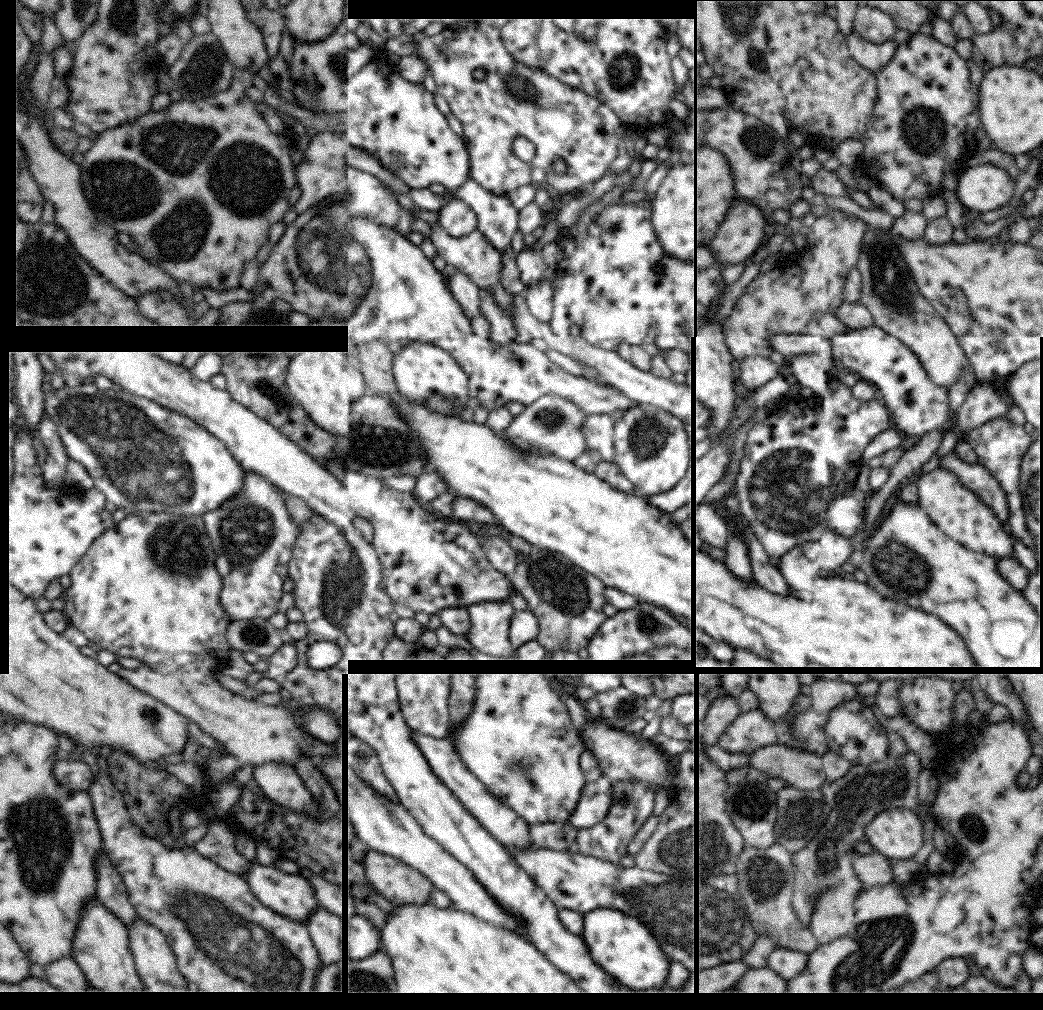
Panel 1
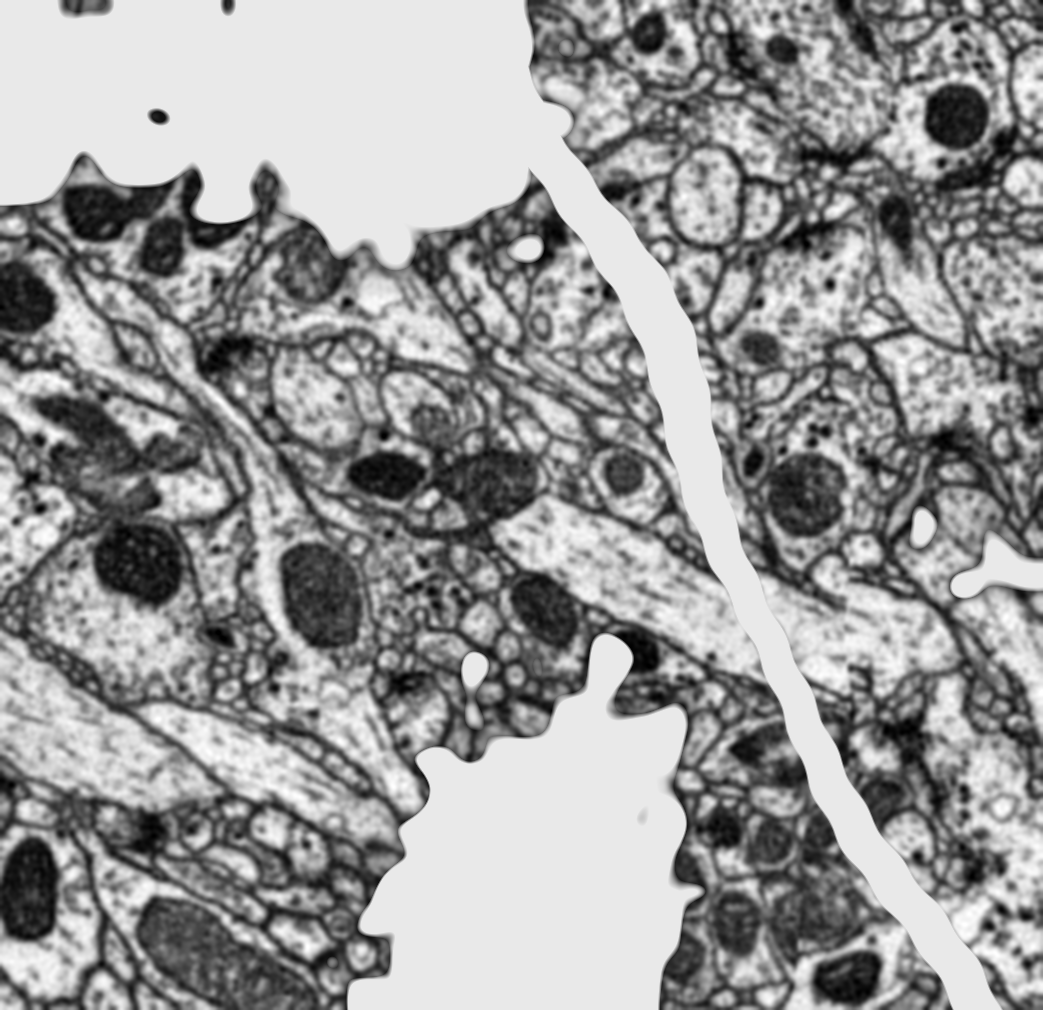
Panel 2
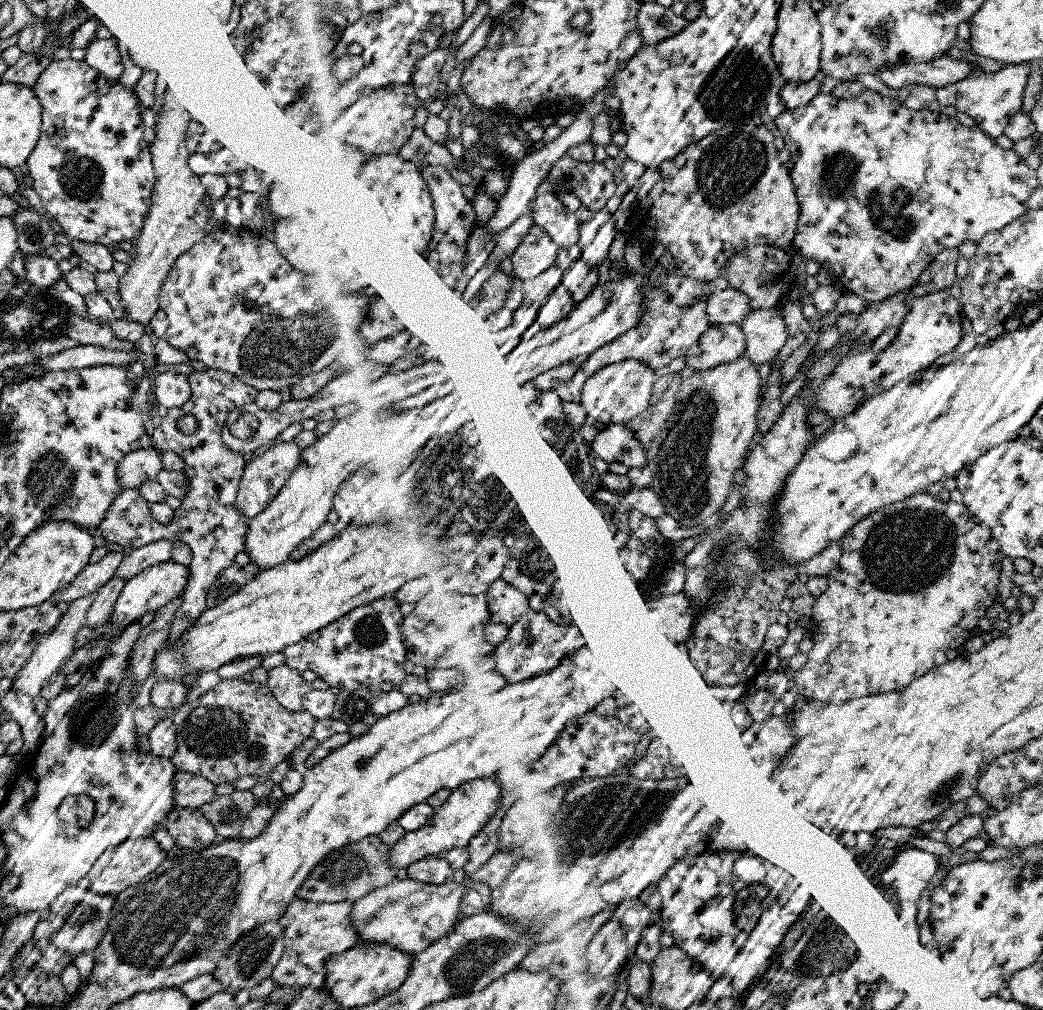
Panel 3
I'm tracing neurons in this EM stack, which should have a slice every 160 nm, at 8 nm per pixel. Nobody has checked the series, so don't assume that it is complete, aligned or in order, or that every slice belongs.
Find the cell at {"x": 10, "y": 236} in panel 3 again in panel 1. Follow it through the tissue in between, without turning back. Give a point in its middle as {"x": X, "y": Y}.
{"x": 983, "y": 188}

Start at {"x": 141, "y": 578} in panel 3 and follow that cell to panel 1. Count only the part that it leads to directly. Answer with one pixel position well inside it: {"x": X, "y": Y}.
{"x": 809, "y": 567}

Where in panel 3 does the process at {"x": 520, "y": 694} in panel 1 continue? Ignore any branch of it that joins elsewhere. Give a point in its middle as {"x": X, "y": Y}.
{"x": 472, "y": 805}

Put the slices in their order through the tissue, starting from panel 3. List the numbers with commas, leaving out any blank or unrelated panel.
3, 2, 1

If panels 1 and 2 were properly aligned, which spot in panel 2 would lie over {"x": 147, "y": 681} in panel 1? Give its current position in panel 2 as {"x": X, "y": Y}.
{"x": 125, "y": 715}

